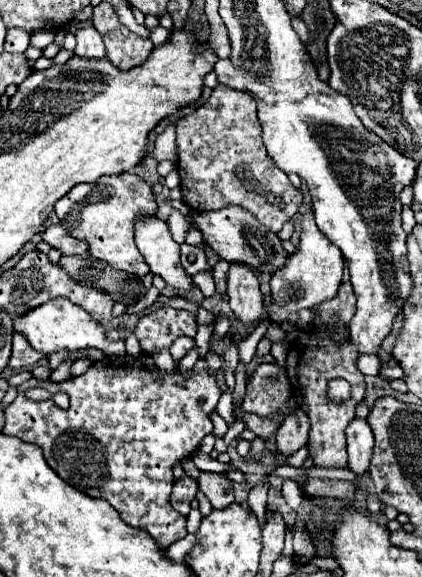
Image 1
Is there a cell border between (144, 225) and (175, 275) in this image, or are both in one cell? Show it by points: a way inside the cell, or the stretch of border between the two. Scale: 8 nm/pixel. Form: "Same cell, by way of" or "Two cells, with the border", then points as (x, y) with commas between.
Same cell, by way of (162, 252)

